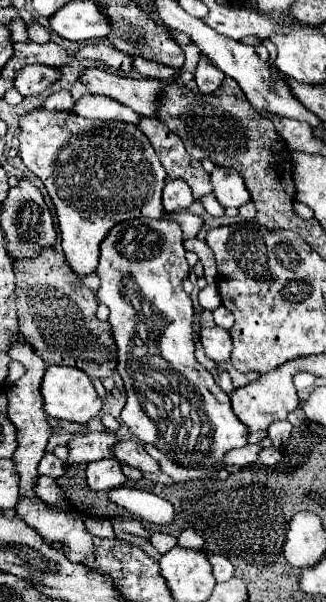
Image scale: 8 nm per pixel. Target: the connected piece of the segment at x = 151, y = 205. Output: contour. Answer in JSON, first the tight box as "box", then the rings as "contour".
{"box":[19,108,165,274],"contour":[[[43,108],[31,110],[19,118],[19,156],[23,164],[45,184],[59,220],[61,246],[69,266],[79,274],[95,272],[99,260],[99,244],[105,234],[119,222],[133,218],[161,218],[161,190],[165,170],[149,142],[149,138],[135,126],[125,122],[97,122],[79,118],[73,112],[49,112]]]}

